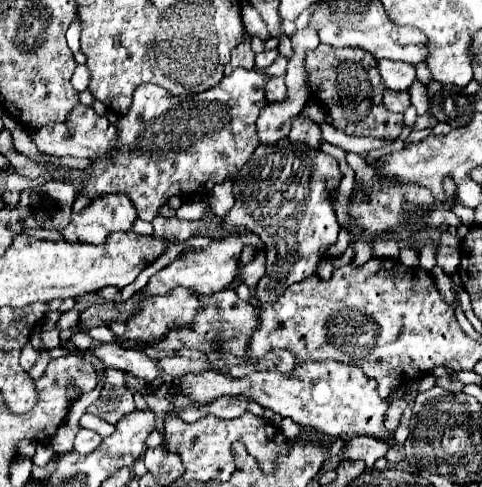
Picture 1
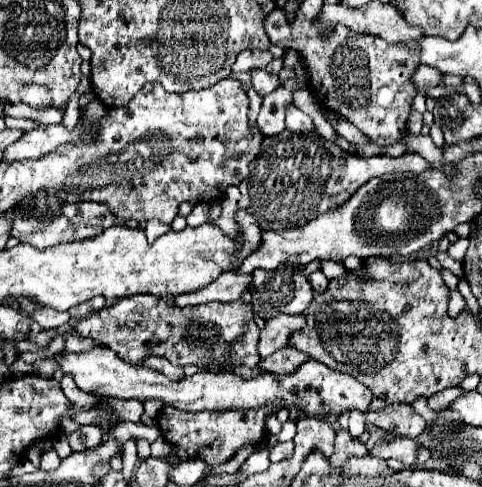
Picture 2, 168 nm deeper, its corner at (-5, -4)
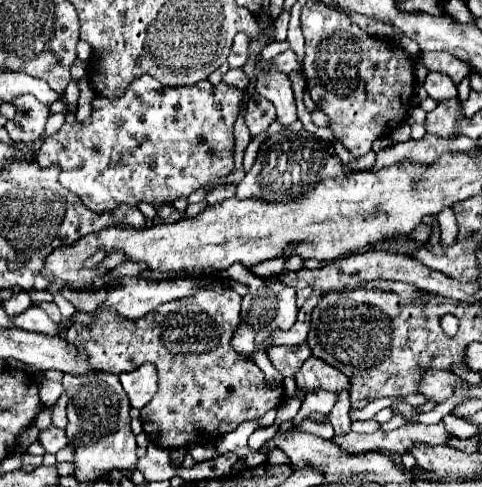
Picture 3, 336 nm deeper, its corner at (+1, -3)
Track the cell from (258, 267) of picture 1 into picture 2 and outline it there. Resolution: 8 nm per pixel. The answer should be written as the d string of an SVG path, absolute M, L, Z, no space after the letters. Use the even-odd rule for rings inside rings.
M225 272L215 282L211 282L203 290L185 292L173 298L177 306L197 306L207 302L231 302L241 298L241 294L249 288L251 276L239 276L239 272Z

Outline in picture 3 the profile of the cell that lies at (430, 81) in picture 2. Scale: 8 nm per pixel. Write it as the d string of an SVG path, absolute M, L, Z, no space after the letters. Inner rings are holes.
M427 73L427 79L425 79L423 87L429 93L429 97L435 99L435 101L445 101L445 99L457 97L455 83L443 73Z

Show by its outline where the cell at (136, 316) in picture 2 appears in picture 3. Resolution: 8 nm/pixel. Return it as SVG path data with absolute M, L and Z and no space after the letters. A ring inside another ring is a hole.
M201 291L193 297L169 301L161 305L157 311L135 319L125 321L121 315L113 311L113 307L105 307L101 313L95 315L95 321L89 325L71 325L65 331L67 343L83 349L89 353L89 363L101 371L109 373L123 373L129 367L139 367L143 363L153 363L159 373L159 389L155 397L141 409L141 423L143 431L147 433L149 441L163 449L179 449L179 447L193 447L193 445L215 445L221 435L227 435L237 429L237 425L245 421L255 421L263 417L269 409L279 407L283 403L283 385L267 385L265 373L249 359L241 359L237 351L233 351L231 339L241 323L241 297L231 291Z

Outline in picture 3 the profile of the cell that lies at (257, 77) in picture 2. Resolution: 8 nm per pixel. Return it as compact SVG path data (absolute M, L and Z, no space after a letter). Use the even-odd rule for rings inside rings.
M229 69L225 75L223 75L223 83L227 85L233 85L241 91L247 91L249 89L249 77L243 69Z

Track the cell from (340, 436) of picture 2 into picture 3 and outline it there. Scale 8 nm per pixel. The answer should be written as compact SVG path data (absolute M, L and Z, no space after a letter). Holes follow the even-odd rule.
M343 391L337 397L339 397L337 405L333 407L333 411L327 417L329 417L329 423L335 429L335 435L345 435L345 433L351 431L351 419L349 419L351 403L349 403L349 393Z

